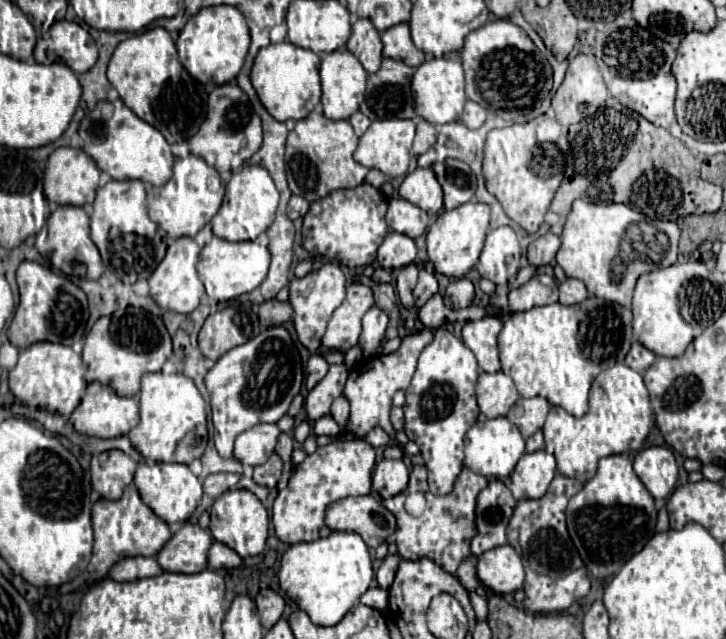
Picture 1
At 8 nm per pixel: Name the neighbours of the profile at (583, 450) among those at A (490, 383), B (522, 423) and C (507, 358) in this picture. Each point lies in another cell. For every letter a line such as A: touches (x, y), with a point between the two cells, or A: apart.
A: apart
B: touches (546, 417)
C: touches (588, 396)

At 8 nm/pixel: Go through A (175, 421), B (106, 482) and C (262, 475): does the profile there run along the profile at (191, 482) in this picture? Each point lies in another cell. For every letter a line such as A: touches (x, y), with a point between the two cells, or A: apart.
A: touches (165, 462)
B: touches (134, 472)
C: apart

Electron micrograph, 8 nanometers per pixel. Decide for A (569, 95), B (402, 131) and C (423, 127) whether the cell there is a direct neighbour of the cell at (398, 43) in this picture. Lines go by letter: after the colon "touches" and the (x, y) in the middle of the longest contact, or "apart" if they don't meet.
A: apart
B: apart
C: apart

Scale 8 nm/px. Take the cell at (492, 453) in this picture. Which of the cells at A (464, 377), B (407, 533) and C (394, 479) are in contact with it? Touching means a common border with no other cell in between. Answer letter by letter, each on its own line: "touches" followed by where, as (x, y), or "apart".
A: touches (464, 438)
B: touches (476, 472)
C: apart

